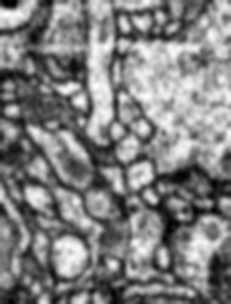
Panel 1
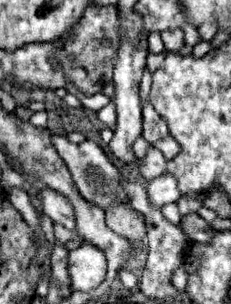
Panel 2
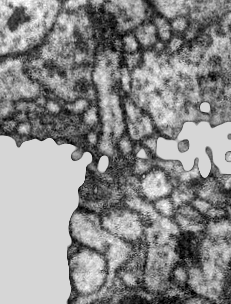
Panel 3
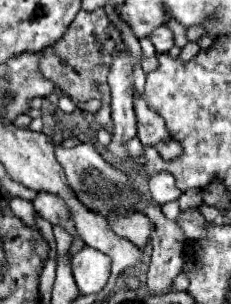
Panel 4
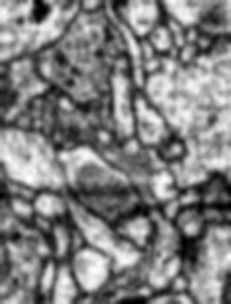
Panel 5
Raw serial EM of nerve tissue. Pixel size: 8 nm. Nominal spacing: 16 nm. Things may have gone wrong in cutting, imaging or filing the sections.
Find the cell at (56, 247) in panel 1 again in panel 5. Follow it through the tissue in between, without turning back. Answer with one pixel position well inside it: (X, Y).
(92, 269)

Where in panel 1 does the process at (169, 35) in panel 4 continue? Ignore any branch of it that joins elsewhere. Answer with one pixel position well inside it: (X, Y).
(143, 22)

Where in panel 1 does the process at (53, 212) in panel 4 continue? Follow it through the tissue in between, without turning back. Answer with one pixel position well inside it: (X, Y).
(40, 200)

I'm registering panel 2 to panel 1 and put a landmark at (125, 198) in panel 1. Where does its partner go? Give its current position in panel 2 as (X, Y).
(145, 215)

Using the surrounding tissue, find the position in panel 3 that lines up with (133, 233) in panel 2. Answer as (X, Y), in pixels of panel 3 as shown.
(130, 232)

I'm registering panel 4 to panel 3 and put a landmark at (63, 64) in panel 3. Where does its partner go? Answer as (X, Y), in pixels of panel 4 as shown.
(79, 63)

